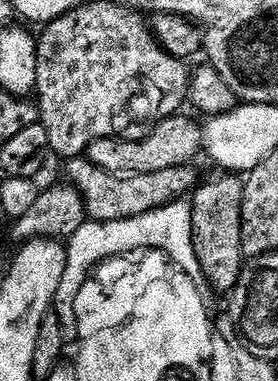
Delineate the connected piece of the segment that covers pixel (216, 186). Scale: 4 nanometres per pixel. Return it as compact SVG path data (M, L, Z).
M217 174L210 180L202 179L191 193L191 230L195 258L199 258L199 270L203 270L205 283L213 287L214 293L232 293L241 280L241 270L246 263L243 254L241 215L245 180L237 174Z

